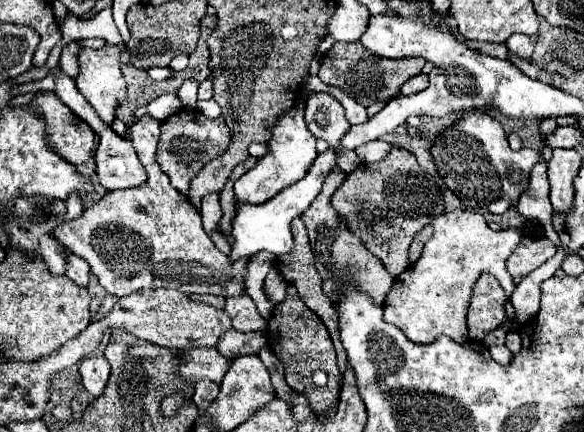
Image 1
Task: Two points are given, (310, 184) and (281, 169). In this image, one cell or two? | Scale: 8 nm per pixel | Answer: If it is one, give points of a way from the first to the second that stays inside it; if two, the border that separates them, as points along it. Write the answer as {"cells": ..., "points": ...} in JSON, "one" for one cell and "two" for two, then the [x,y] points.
{"cells":"two","points":[[238,204],[262,205],[266,203],[266,200],[272,199],[283,189],[303,179],[318,154]]}

